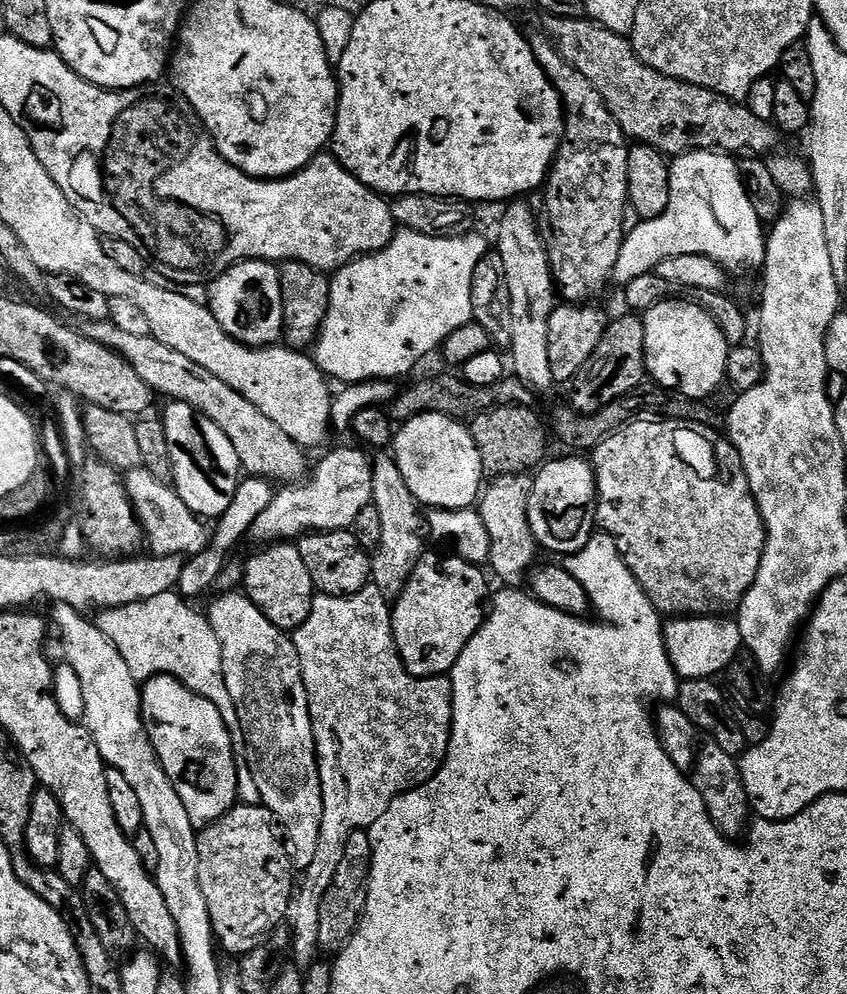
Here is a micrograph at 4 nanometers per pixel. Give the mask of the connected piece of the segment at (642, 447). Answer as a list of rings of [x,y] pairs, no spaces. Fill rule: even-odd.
[[[641,418],[633,420],[632,423],[627,424],[625,428],[620,428],[616,432],[611,432],[599,446],[593,448],[590,453],[590,463],[592,466],[592,473],[596,476],[596,524],[599,531],[605,532],[610,538],[614,538],[614,546],[618,546],[618,554],[622,554],[622,558],[626,562],[626,566],[634,574],[637,584],[642,586],[642,590],[650,598],[650,602],[654,608],[657,608],[661,614],[667,614],[669,617],[697,617],[697,616],[711,616],[719,617],[721,614],[731,613],[733,610],[739,609],[740,603],[744,595],[750,590],[750,586],[754,582],[754,578],[758,574],[758,566],[762,562],[762,554],[764,553],[764,519],[756,505],[754,494],[748,485],[746,474],[742,470],[735,470],[728,477],[723,480],[720,477],[720,436],[721,433],[717,429],[709,428],[706,424],[693,424],[686,420],[669,420],[667,418]]]

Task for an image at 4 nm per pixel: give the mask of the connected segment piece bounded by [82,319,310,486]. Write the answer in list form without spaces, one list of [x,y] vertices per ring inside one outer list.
[[[109,319],[87,321],[82,331],[86,338],[114,350],[126,362],[130,362],[138,378],[142,378],[142,382],[146,382],[146,386],[150,386],[157,397],[168,396],[169,401],[186,402],[198,416],[210,418],[210,422],[214,422],[214,426],[218,426],[218,430],[230,438],[234,451],[238,453],[241,469],[249,477],[275,482],[280,486],[291,486],[309,475],[310,463],[304,457],[307,456],[305,449],[295,444],[290,434],[274,426],[274,422],[270,422],[270,418],[266,418],[258,406],[246,402],[238,390],[230,390],[226,382],[214,378],[214,374],[198,366],[198,362],[178,354],[178,350],[170,350],[170,346],[158,342],[158,338],[118,330],[118,326],[114,326]]]

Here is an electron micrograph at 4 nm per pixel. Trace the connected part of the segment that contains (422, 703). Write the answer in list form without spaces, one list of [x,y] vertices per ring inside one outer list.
[[[371,582],[353,596],[332,597],[316,594],[313,598],[313,610],[311,610],[306,622],[303,622],[302,626],[298,626],[296,629],[294,639],[302,666],[302,678],[308,695],[308,709],[310,710],[310,722],[312,723],[312,733],[316,743],[316,761],[320,767],[320,785],[322,786],[322,830],[318,834],[318,851],[314,853],[314,859],[310,861],[310,866],[303,869],[304,881],[301,884],[299,881],[290,905],[290,931],[292,934],[290,956],[295,967],[306,970],[311,964],[317,963],[318,960],[318,953],[320,952],[318,921],[322,910],[322,898],[326,898],[326,890],[330,890],[330,882],[334,882],[334,874],[338,874],[338,865],[342,862],[342,854],[346,854],[346,842],[350,838],[350,834],[363,832],[371,828],[374,822],[378,822],[378,818],[382,818],[382,814],[386,814],[390,802],[394,802],[400,793],[422,787],[444,765],[444,759],[450,746],[450,734],[452,733],[452,681],[447,675],[412,676],[405,670],[392,633],[390,601],[384,597],[382,590],[378,590],[378,586]]]

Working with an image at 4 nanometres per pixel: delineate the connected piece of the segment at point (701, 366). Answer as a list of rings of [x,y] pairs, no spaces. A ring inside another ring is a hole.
[[[669,298],[643,313],[642,319],[646,334],[644,366],[647,375],[651,379],[653,376],[659,387],[704,402],[720,383],[725,383],[730,345],[720,329],[721,321],[712,317],[702,305]]]

